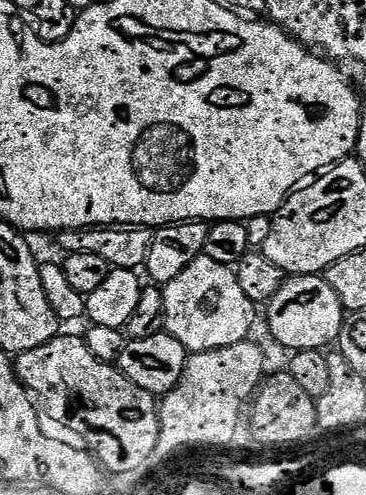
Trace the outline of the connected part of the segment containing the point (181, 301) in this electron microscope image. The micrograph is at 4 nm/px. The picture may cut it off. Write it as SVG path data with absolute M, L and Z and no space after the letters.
M204 255L198 257L187 269L180 271L176 279L172 279L164 286L162 294L166 316L165 332L180 339L180 343L184 343L184 347L191 354L232 347L234 343L245 341L253 334L250 332L254 329L255 302L250 301L248 295L244 295L237 272L224 263L216 263L216 259L208 259Z

